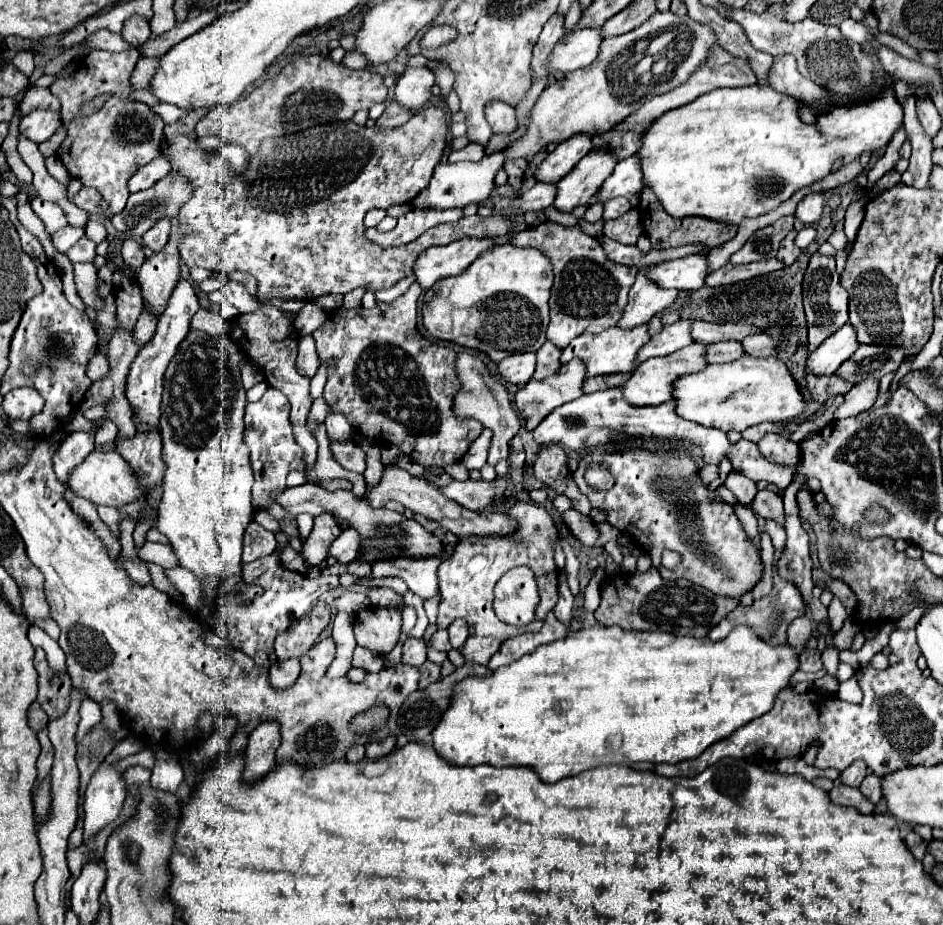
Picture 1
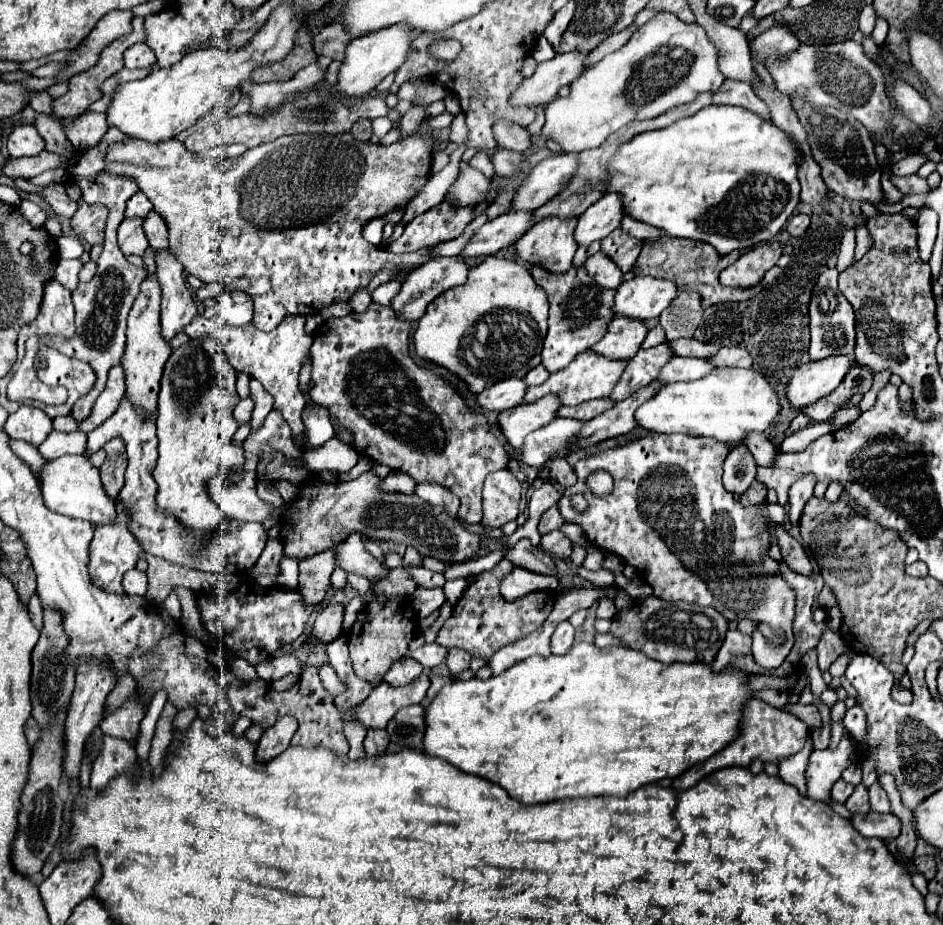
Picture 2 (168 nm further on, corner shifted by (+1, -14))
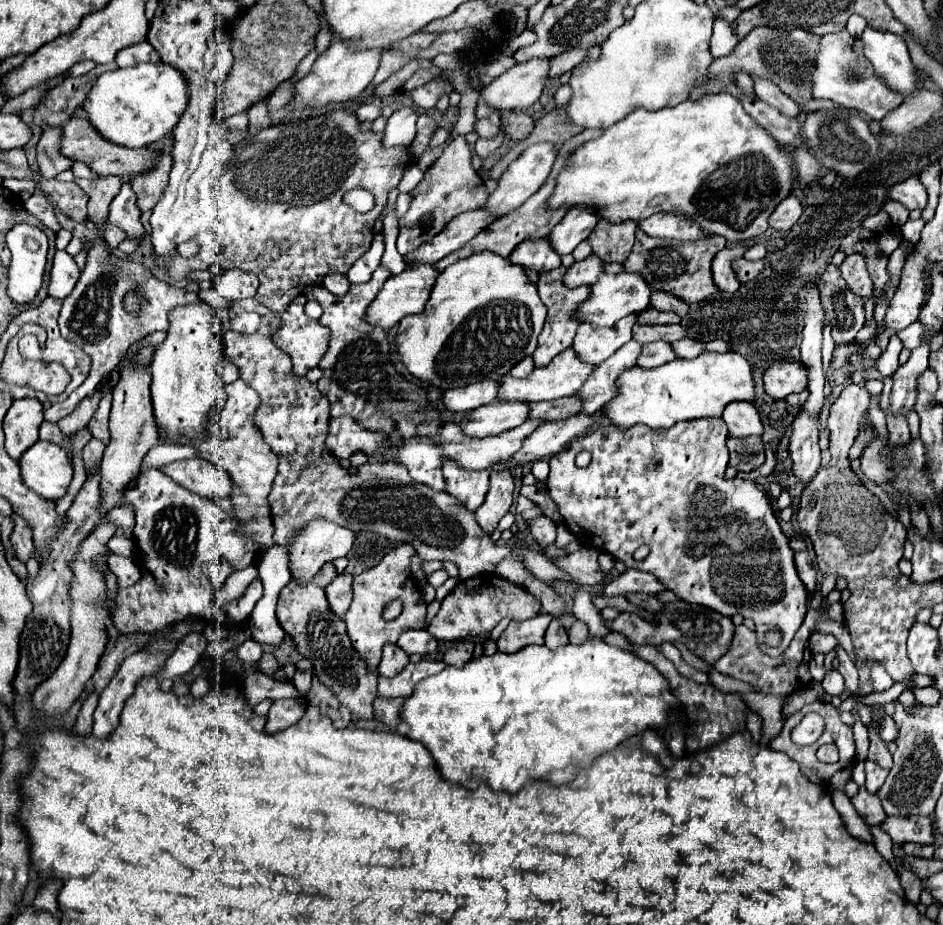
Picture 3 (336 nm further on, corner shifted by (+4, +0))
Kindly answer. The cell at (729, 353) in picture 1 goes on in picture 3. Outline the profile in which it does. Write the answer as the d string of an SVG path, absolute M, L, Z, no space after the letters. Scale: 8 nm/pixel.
M654 341L654 343L646 343L644 345L644 353L638 357L638 365L644 369L654 369L660 367L664 363L674 361L678 355L674 353L672 345L666 341Z

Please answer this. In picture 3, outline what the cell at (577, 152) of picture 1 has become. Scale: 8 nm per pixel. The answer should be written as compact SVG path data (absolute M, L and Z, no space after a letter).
M536 143L530 145L516 161L512 161L512 165L502 173L496 191L488 197L484 209L488 209L494 217L502 217L510 211L514 211L516 207L520 207L530 195L534 195L546 181L552 165L556 161L556 149L552 143Z

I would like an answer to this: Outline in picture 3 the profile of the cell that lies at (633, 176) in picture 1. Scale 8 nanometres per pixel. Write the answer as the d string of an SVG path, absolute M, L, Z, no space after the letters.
M590 205L572 207L564 215L564 219L548 235L554 249L556 249L556 253L560 253L560 255L572 253L574 247L592 233L598 219L600 219L598 213Z

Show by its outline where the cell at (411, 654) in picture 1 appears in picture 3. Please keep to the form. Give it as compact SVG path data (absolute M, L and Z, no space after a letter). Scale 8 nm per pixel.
M388 643L388 645L384 645L384 653L382 653L382 661L380 661L378 673L384 675L384 677L394 677L408 663L410 663L410 655L406 651L402 651L398 645L390 645Z

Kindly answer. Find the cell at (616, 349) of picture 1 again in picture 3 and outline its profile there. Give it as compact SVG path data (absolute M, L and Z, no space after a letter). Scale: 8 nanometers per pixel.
M570 347L562 353L558 353L546 367L538 367L534 369L526 379L514 379L512 375L506 375L504 379L500 379L502 387L500 387L500 397L498 399L504 399L504 401L554 401L554 399L560 399L560 397L568 397L568 395L574 395L580 385L584 385L584 381L592 375L594 367L586 361L582 361L578 357L578 353Z

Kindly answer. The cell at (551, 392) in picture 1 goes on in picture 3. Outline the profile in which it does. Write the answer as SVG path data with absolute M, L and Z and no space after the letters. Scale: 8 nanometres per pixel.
M492 401L490 405L482 405L480 409L474 409L466 413L460 427L464 433L474 437L488 437L488 435L500 435L508 429L518 427L528 419L528 403L526 401Z

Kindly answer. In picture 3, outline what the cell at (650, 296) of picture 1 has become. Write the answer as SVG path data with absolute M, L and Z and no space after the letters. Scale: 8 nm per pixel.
M628 315L612 327L594 327L592 323L582 323L576 333L576 345L572 347L576 353L580 353L582 361L600 365L632 339L632 325L636 319L636 315Z

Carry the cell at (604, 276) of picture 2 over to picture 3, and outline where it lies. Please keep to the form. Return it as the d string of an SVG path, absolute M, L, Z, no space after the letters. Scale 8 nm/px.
M592 253L584 261L574 263L566 273L566 285L578 287L578 285L594 285L598 277L604 273L604 261Z

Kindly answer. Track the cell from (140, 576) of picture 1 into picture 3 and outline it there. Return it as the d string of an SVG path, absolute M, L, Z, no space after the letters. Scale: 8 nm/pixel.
M112 555L112 571L116 573L120 587L130 587L136 581L140 581L140 577L142 577L138 563L134 559L122 557L122 555Z

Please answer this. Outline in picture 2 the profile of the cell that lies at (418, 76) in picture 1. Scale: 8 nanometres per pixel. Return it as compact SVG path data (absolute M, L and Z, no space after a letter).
M413 105L413 109L409 109L409 111L403 115L401 123L399 123L401 137L405 139L405 137L415 135L415 133L419 131L419 127L421 127L423 121L425 121L425 107L423 107L423 105Z

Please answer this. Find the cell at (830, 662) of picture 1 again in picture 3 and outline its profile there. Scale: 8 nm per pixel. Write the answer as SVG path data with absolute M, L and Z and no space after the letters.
M870 826L869 828L877 851L882 855L882 857L884 857L884 859L886 859L886 861L888 861L888 863L890 863L892 869L898 873L896 860L892 852L893 843L890 836L882 831L880 826Z

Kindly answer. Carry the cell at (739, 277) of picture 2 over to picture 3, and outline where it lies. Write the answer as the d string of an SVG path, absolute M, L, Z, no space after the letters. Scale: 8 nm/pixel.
M734 243L734 245L724 247L724 249L714 257L714 261L712 261L712 275L714 275L716 285L718 285L722 291L734 293L734 291L740 289L742 283L738 281L732 263L734 263L736 259L742 259L746 251L748 251L748 245L746 245L746 243Z

